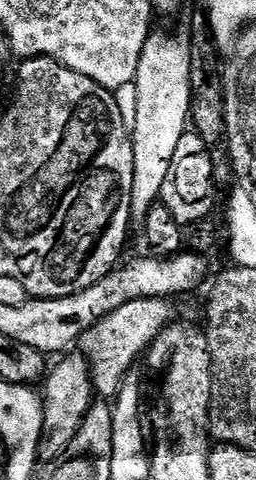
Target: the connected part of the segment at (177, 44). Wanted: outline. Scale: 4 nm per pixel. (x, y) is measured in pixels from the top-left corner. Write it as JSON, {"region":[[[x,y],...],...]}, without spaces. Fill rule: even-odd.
{"region":[[[187,29],[180,30],[177,34],[156,34],[149,33],[146,44],[142,48],[142,56],[138,64],[138,72],[136,73],[135,87],[136,96],[134,99],[134,115],[136,119],[131,119],[130,133],[132,136],[132,147],[134,148],[134,188],[132,189],[132,216],[133,219],[143,220],[147,216],[147,212],[158,199],[163,195],[164,185],[166,184],[166,176],[170,172],[170,164],[174,160],[174,151],[178,148],[178,140],[182,140],[182,136],[189,129],[190,115],[192,113],[192,85],[190,84],[190,52],[192,51],[192,35]]]}

